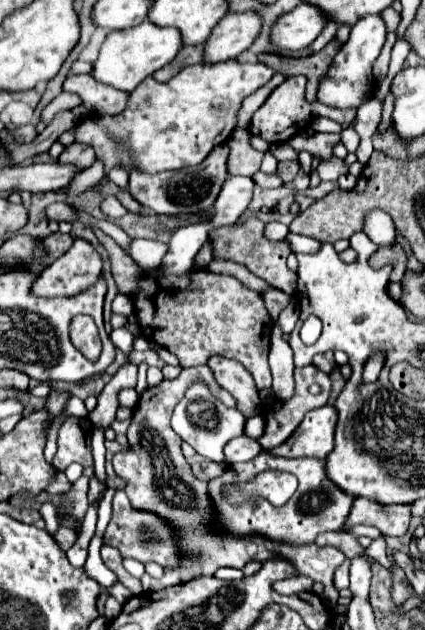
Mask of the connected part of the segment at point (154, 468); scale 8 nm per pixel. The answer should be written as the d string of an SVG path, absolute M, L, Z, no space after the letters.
M193 366L185 368L175 380L163 380L159 386L147 388L133 410L131 426L127 430L129 450L117 452L113 456L113 468L117 476L127 480L125 492L133 504L135 510L151 512L159 518L163 518L179 538L191 538L191 546L201 550L201 560L191 562L195 576L213 576L217 568L231 566L231 568L243 568L249 560L267 560L273 558L273 554L281 554L283 558L289 558L295 562L299 574L309 576L313 582L323 584L321 598L327 606L337 606L339 590L333 584L333 572L343 564L345 554L333 546L317 546L317 544L289 544L279 540L269 540L261 534L249 534L249 536L235 536L227 530L223 530L215 520L215 504L209 496L207 482L201 482L193 476L191 466L185 464L185 456L181 454L181 438L171 428L171 414L177 402L183 398L189 384L201 380L207 384L211 393L223 402L227 407L235 408L236 400L225 389L219 386L209 366Z

